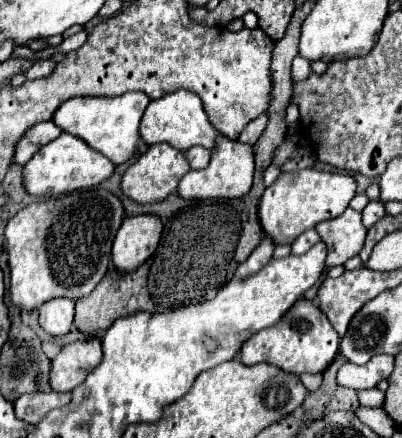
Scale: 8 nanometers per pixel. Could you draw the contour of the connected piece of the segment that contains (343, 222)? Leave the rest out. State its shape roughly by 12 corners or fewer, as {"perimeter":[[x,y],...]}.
{"perimeter":[[347,208],[315,230],[327,244],[327,268],[359,254],[367,234]]}

